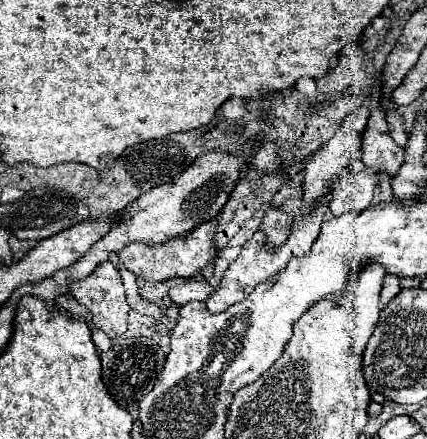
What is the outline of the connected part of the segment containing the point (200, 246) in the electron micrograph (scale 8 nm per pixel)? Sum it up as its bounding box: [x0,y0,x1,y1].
[118,218,218,284]

